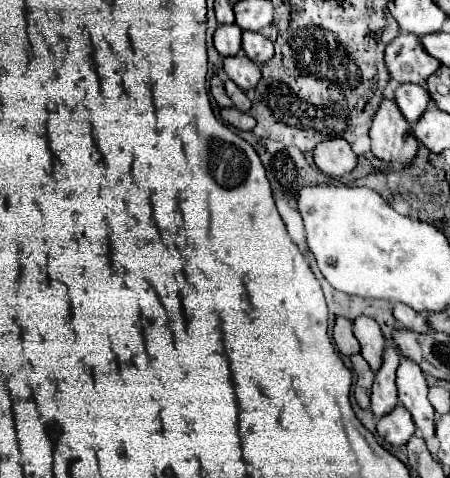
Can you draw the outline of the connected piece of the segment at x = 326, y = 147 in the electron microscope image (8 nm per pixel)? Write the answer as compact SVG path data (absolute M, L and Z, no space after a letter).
M336 137L326 139L314 149L314 163L320 171L330 177L340 177L344 171L352 171L358 163L356 153L352 151L350 143Z

